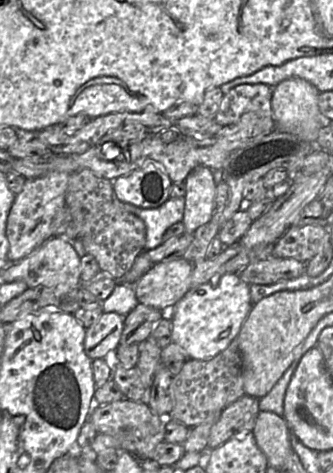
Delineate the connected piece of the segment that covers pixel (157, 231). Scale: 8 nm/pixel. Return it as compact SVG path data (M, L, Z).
M114 196L114 205L143 220L146 226L145 250L151 250L163 243L163 235L170 226L183 220L185 197L170 197L156 208L139 208Z

